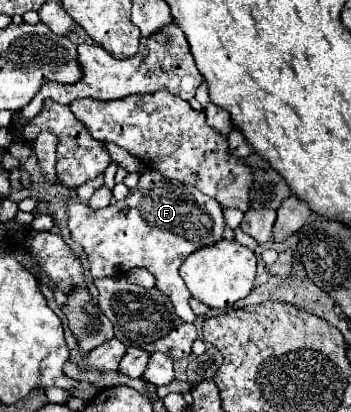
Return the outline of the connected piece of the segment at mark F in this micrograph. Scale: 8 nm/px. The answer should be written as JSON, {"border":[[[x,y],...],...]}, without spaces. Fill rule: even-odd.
{"border":[[[158,181],[150,191],[130,189],[128,197],[110,207],[92,211],[74,195],[68,203],[68,227],[72,239],[78,241],[90,259],[92,277],[124,275],[132,267],[146,267],[156,277],[156,287],[168,295],[180,319],[194,323],[196,315],[190,307],[190,291],[178,269],[188,255],[200,247],[214,245],[224,239],[222,205],[192,185],[178,181]]]}

